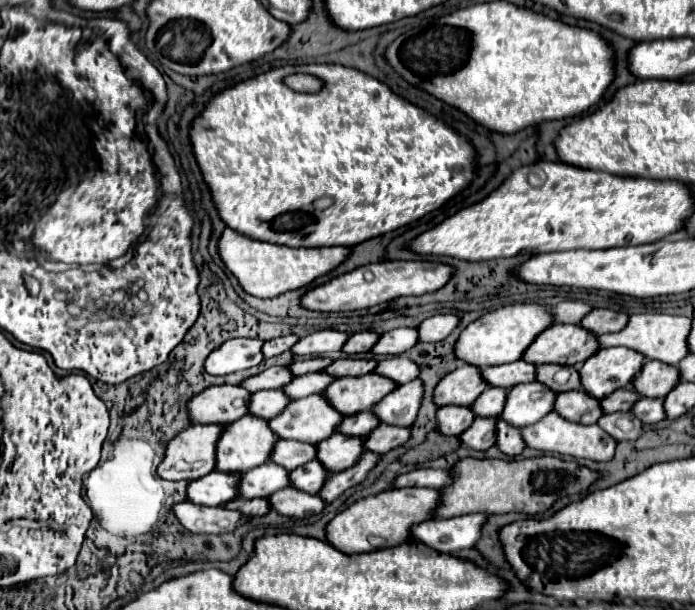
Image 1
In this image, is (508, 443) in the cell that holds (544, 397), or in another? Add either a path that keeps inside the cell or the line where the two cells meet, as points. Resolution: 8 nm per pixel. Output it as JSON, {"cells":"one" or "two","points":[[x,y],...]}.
{"cells":"two","points":[[500,418],[504,419],[505,421],[507,421],[507,423],[510,423],[515,427],[521,428]]}

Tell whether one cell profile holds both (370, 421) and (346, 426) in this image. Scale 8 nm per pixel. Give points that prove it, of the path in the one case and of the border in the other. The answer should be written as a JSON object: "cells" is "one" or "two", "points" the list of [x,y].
{"cells":"one","points":[[358,428]]}

